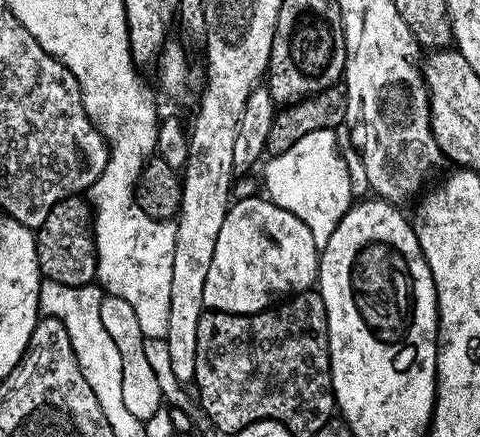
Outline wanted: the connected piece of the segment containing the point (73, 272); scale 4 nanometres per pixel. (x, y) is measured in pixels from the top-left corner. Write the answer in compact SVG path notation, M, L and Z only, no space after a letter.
M86 197L63 198L45 216L45 224L34 231L40 275L46 281L70 286L90 286L95 276L95 240L89 227L93 214Z

